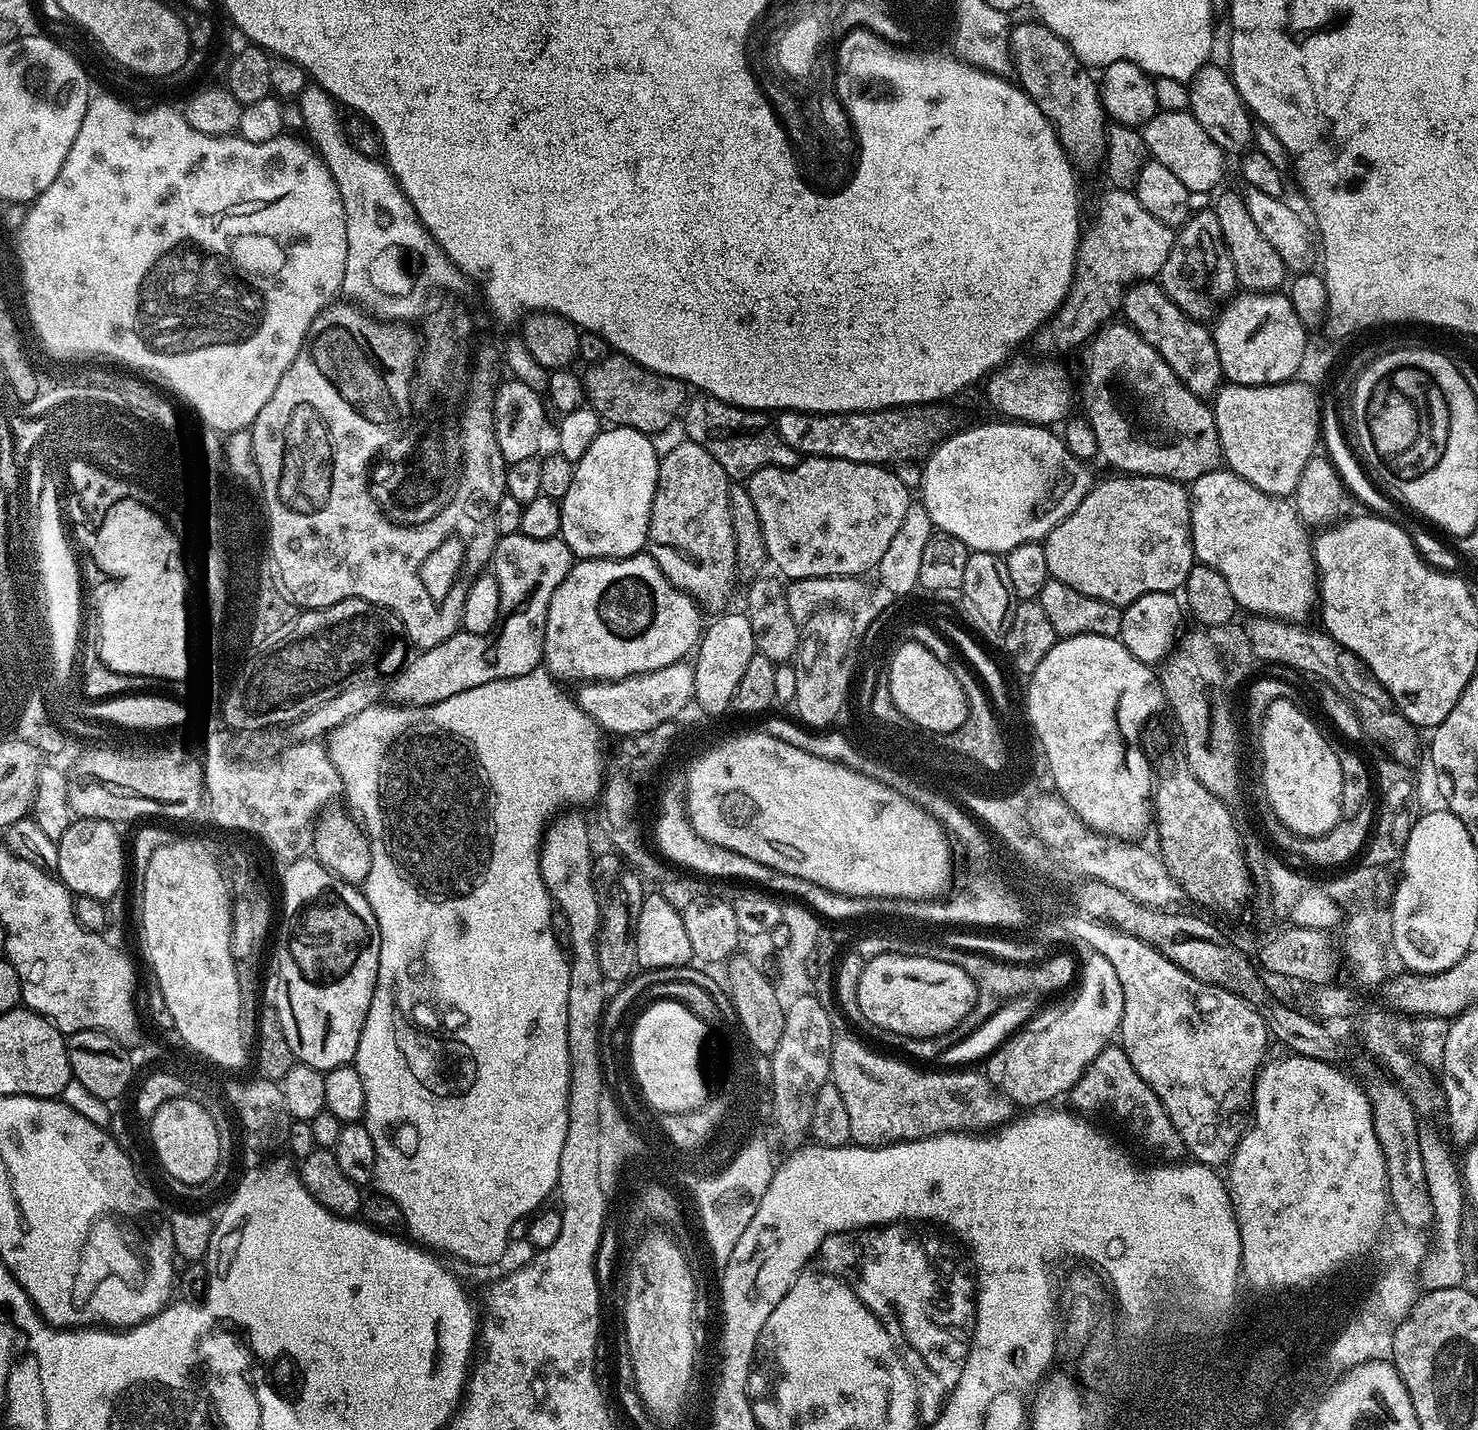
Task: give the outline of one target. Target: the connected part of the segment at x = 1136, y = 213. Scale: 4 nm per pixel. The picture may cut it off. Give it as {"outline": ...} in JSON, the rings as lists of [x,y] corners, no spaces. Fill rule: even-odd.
{"outline":[[[1112,188],[1100,200],[1096,208],[1096,217],[1092,225],[1083,229],[1080,242],[1076,246],[1076,265],[1072,271],[1072,285],[1068,287],[1062,306],[1044,327],[1037,331],[1035,343],[1045,344],[1048,348],[1057,348],[1060,352],[1068,352],[1071,348],[1087,345],[1092,337],[1113,319],[1112,316],[1121,311],[1125,291],[1140,281],[1151,281],[1159,277],[1162,266],[1172,249],[1173,229],[1167,228],[1154,214],[1142,210],[1142,202],[1138,202],[1135,191]]]}

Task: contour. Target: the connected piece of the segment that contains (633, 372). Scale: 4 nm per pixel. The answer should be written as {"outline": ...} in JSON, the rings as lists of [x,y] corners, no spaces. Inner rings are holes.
{"outline":[[[609,354],[598,361],[589,363],[585,368],[588,369],[582,372],[582,379],[587,403],[599,414],[601,421],[607,422],[612,426],[633,428],[645,434],[660,432],[671,422],[672,415],[676,411],[677,415],[685,407],[686,401],[690,396],[689,385],[685,384],[684,381],[644,368],[628,356]]]}

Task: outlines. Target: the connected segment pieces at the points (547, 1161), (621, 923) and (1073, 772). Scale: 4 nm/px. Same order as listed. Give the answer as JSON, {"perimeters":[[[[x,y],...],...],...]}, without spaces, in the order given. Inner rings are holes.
{"perimeters":[[[[541,666],[530,670],[530,674],[518,678],[506,678],[498,682],[486,682],[486,686],[474,686],[474,690],[462,690],[462,694],[454,694],[437,704],[427,704],[421,708],[411,706],[387,706],[379,708],[373,706],[362,710],[362,714],[354,714],[342,726],[338,726],[327,737],[326,747],[328,757],[338,770],[340,781],[344,783],[343,795],[354,807],[360,808],[359,815],[362,817],[362,827],[372,841],[372,861],[370,862],[370,874],[366,874],[362,891],[366,902],[374,910],[374,918],[378,918],[380,927],[380,961],[378,962],[378,982],[374,990],[374,998],[370,1002],[370,1010],[366,1014],[366,1022],[362,1026],[362,1034],[358,1038],[358,1050],[354,1066],[362,1078],[362,1090],[365,1091],[363,1126],[369,1131],[373,1140],[374,1154],[376,1155],[376,1167],[374,1171],[374,1184],[380,1187],[379,1195],[392,1200],[402,1210],[404,1215],[404,1228],[407,1235],[417,1245],[431,1250],[433,1253],[445,1252],[448,1256],[457,1256],[468,1264],[492,1264],[504,1256],[508,1248],[508,1235],[512,1227],[520,1219],[531,1217],[545,1203],[548,1195],[553,1195],[558,1182],[558,1162],[562,1158],[562,1142],[566,1140],[566,1122],[568,1121],[568,1075],[570,1074],[570,1060],[568,1058],[568,1039],[566,1038],[566,998],[570,998],[570,960],[562,949],[561,941],[556,939],[552,933],[552,914],[554,905],[551,896],[548,895],[546,886],[542,882],[540,873],[540,845],[544,843],[546,829],[557,816],[565,810],[576,810],[579,804],[588,804],[601,795],[601,787],[605,779],[606,753],[600,749],[600,736],[602,730],[582,710],[571,695],[567,696],[560,688],[556,677],[548,673],[547,668]]],[[[611,851],[595,857],[592,862],[592,883],[598,886],[600,898],[600,932],[596,935],[596,954],[601,970],[609,981],[624,980],[632,971],[637,971],[636,938],[634,935],[634,900],[624,881],[626,864]]],[[[1086,634],[1085,636],[1065,636],[1057,639],[1056,645],[1038,662],[1038,666],[1030,674],[1032,680],[1028,684],[1028,716],[1030,724],[1037,727],[1039,732],[1044,732],[1044,745],[1046,755],[1052,756],[1052,768],[1054,769],[1054,779],[1060,780],[1060,788],[1066,804],[1076,815],[1077,820],[1081,820],[1092,829],[1093,832],[1105,837],[1115,838],[1120,842],[1132,842],[1144,832],[1144,827],[1149,827],[1154,816],[1154,773],[1152,764],[1146,758],[1142,743],[1142,733],[1144,725],[1149,720],[1159,717],[1160,708],[1165,707],[1164,691],[1160,685],[1159,675],[1149,665],[1143,664],[1126,646],[1115,636],[1099,636],[1098,634]]]]}

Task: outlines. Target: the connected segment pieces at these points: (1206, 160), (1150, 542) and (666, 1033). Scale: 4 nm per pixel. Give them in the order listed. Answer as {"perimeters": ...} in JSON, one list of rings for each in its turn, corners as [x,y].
{"perimeters":[[[[1157,111],[1156,116],[1144,125],[1142,135],[1149,157],[1155,163],[1166,166],[1166,170],[1170,170],[1170,174],[1174,174],[1174,178],[1178,178],[1178,182],[1182,182],[1182,186],[1186,186],[1189,192],[1211,193],[1212,187],[1223,178],[1226,153],[1220,149],[1218,142],[1214,142],[1214,138],[1210,138],[1210,134],[1206,134],[1206,130],[1194,119],[1191,112]]],[[[1116,474],[1113,480],[1102,479],[1092,487],[1088,494],[1082,498],[1082,502],[1077,509],[1069,514],[1064,521],[1058,522],[1042,543],[1046,550],[1046,566],[1048,575],[1053,580],[1062,582],[1070,586],[1070,590],[1078,590],[1078,594],[1086,594],[1090,598],[1098,598],[1102,602],[1110,602],[1122,610],[1129,604],[1133,604],[1142,594],[1154,594],[1155,592],[1175,593],[1183,589],[1186,578],[1190,574],[1194,563],[1194,553],[1192,550],[1192,506],[1190,503],[1190,492],[1183,483],[1175,480],[1167,480],[1161,476],[1137,476],[1135,474]]],[[[663,1000],[647,1005],[639,1022],[636,1036],[630,1040],[630,1059],[636,1064],[637,1082],[643,1085],[646,1098],[650,1099],[654,1106],[664,1109],[700,1105],[700,1096],[704,1089],[700,1086],[698,1050],[700,1033],[706,1028],[705,1021],[690,1014],[686,1006],[673,1000]]]]}

